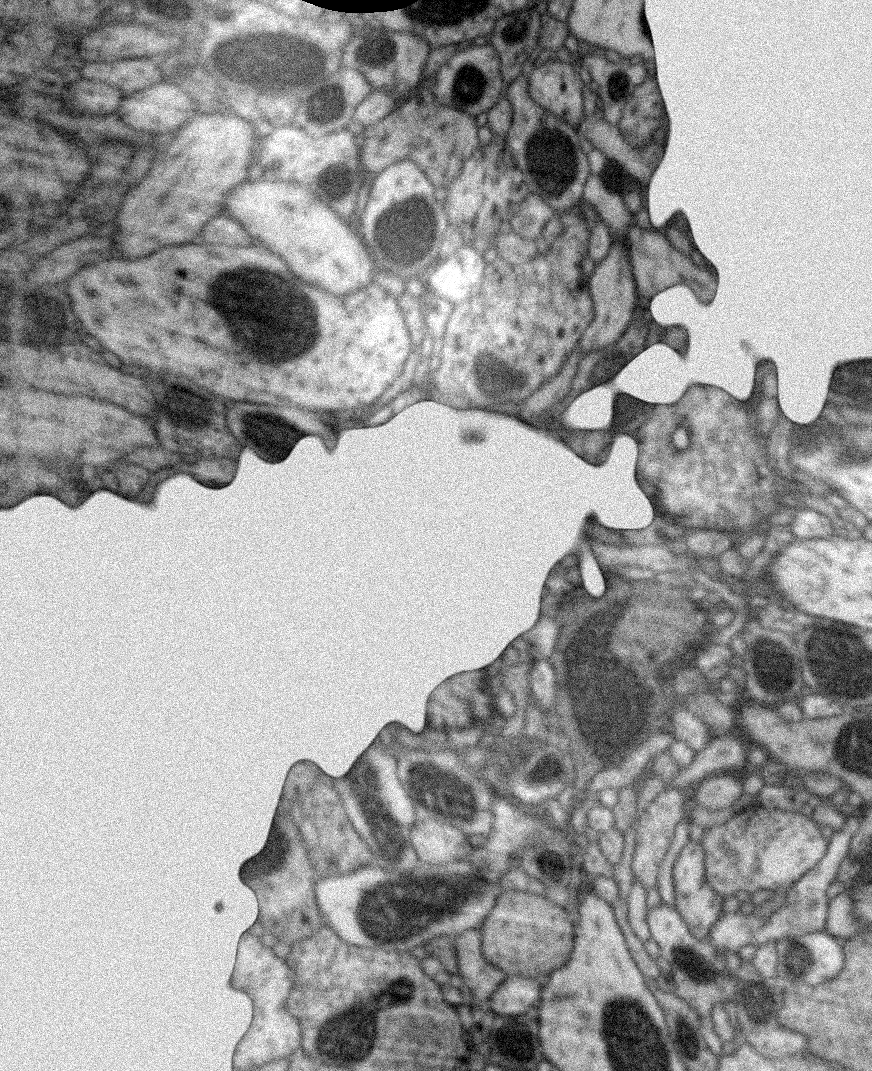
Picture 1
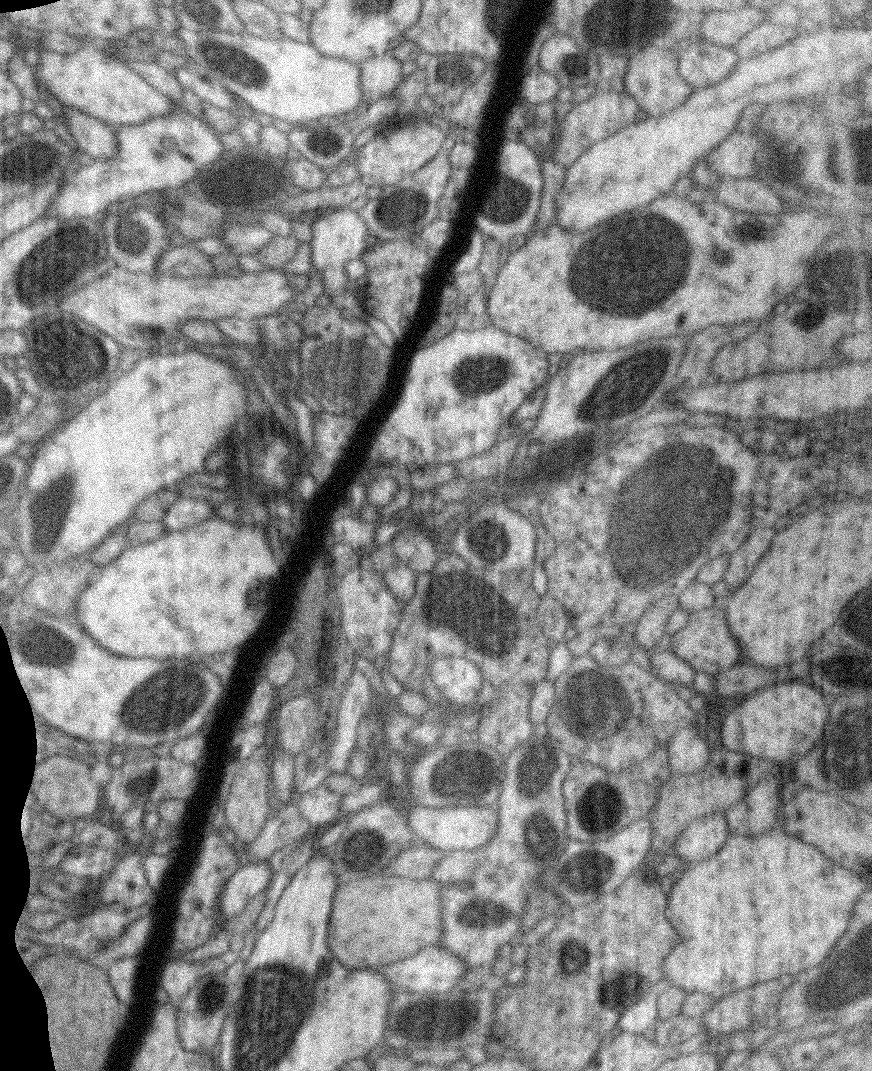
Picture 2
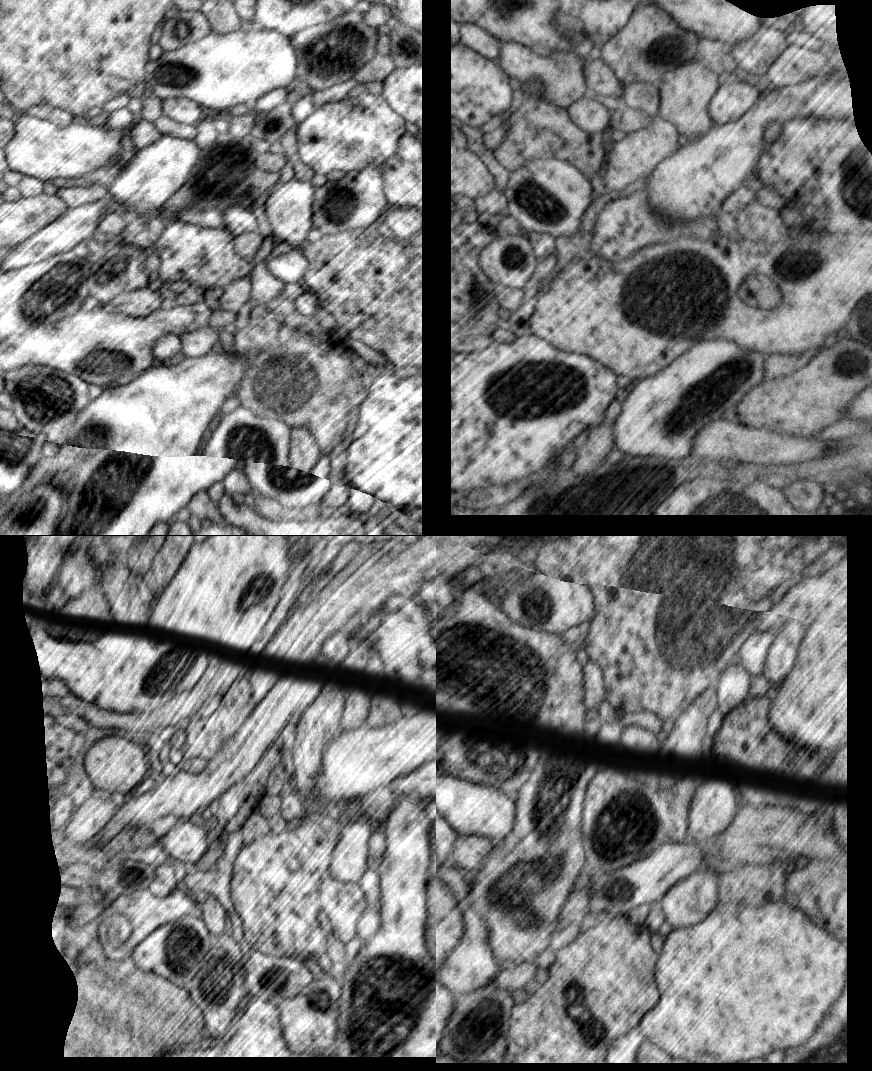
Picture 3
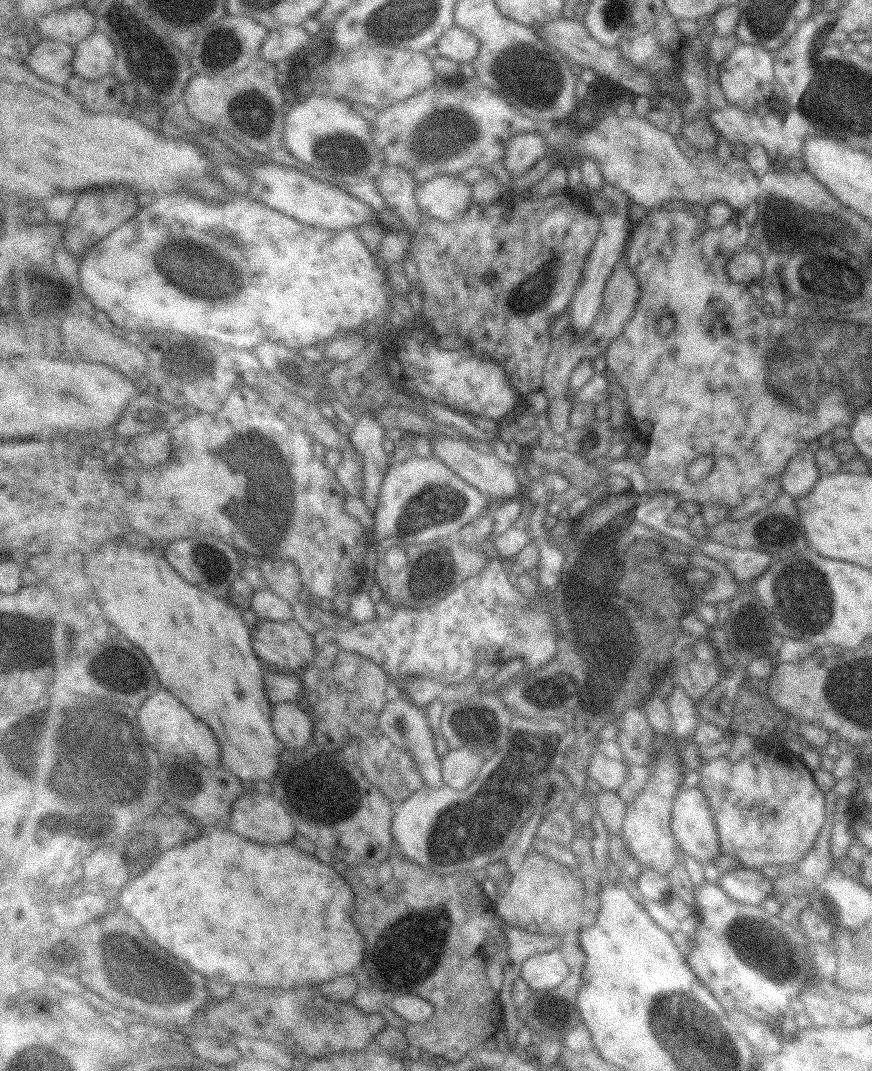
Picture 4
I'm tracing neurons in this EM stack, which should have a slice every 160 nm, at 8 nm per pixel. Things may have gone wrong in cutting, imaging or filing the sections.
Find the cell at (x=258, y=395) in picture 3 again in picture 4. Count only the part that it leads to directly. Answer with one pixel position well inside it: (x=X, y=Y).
(x=621, y=294)

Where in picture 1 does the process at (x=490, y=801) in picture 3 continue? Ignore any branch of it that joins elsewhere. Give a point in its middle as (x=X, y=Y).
(x=434, y=843)

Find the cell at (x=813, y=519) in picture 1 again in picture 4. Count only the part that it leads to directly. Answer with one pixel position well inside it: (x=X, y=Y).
(x=799, y=477)

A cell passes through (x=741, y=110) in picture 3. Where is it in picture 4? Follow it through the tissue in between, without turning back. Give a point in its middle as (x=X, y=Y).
(x=93, y=57)

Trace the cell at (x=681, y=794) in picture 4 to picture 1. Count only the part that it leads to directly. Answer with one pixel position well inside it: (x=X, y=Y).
(x=700, y=908)

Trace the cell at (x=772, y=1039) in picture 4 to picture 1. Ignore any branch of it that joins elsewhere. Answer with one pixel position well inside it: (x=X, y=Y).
(x=683, y=1025)

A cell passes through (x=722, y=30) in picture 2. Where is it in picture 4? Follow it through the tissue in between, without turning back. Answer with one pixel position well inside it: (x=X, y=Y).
(x=73, y=26)

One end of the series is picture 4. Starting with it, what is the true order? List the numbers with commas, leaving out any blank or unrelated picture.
4, 1, 2, 3

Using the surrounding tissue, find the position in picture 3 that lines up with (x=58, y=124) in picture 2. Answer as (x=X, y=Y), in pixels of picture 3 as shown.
(x=49, y=185)

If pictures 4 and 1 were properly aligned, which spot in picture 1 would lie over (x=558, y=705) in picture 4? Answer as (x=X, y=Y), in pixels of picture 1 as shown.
(x=545, y=794)

